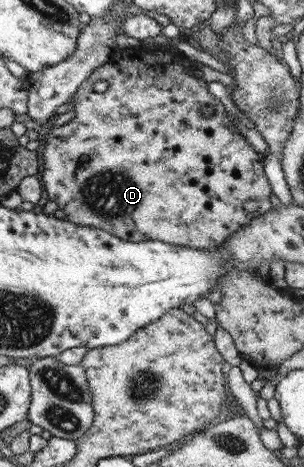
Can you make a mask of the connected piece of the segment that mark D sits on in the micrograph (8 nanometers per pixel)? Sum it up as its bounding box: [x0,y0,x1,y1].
[43,45,273,253]

